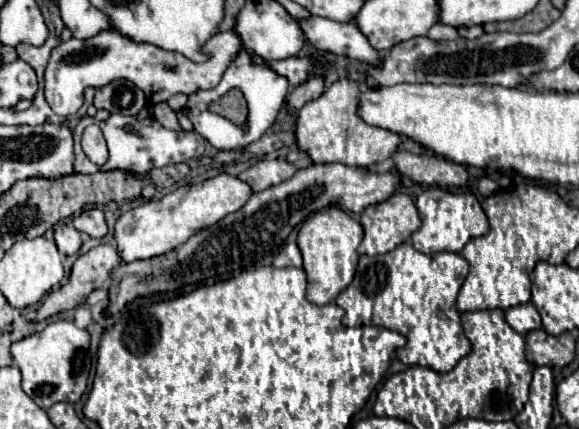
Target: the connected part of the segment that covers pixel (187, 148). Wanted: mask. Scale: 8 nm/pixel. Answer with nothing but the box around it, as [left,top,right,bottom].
[73,115,205,175]

